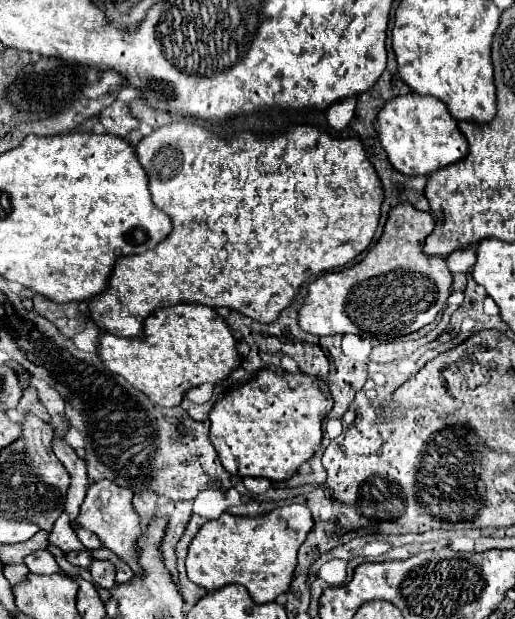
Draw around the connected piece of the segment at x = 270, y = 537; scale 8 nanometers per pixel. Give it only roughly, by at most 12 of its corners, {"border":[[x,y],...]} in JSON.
{"border":[[298,503],[222,513],[190,541],[188,579],[288,591],[312,525]]}

